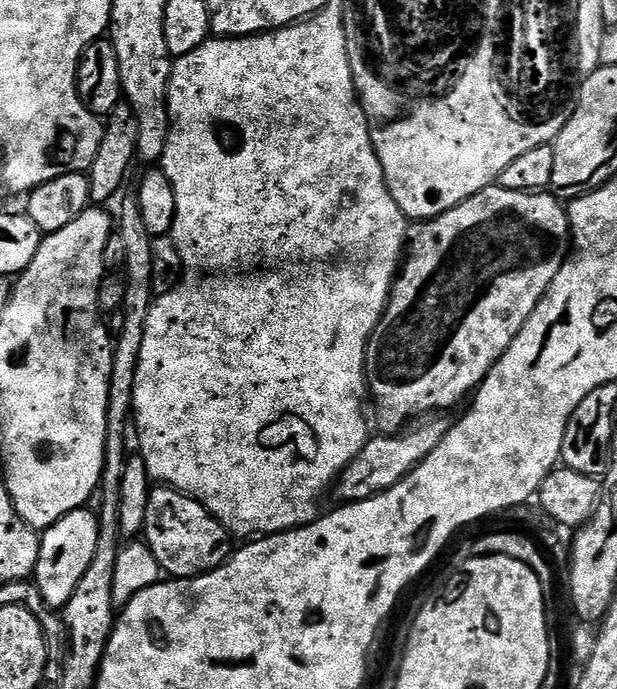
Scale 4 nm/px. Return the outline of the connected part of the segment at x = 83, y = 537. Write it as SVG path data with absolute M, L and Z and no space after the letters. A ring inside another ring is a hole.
M85 506L66 514L56 524L43 529L40 538L40 553L34 573L36 588L40 596L56 610L63 609L66 602L74 594L78 582L82 582L82 574L94 562L94 550L100 537L100 518L91 507Z

